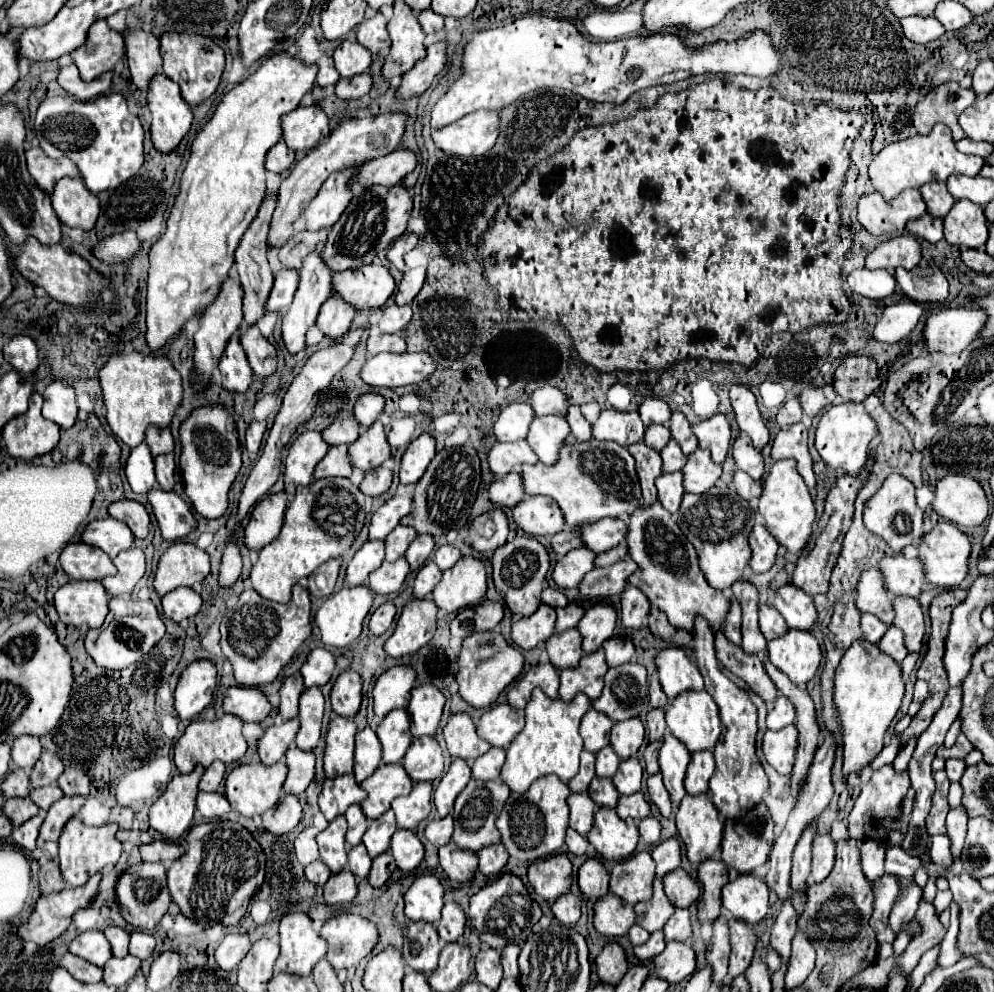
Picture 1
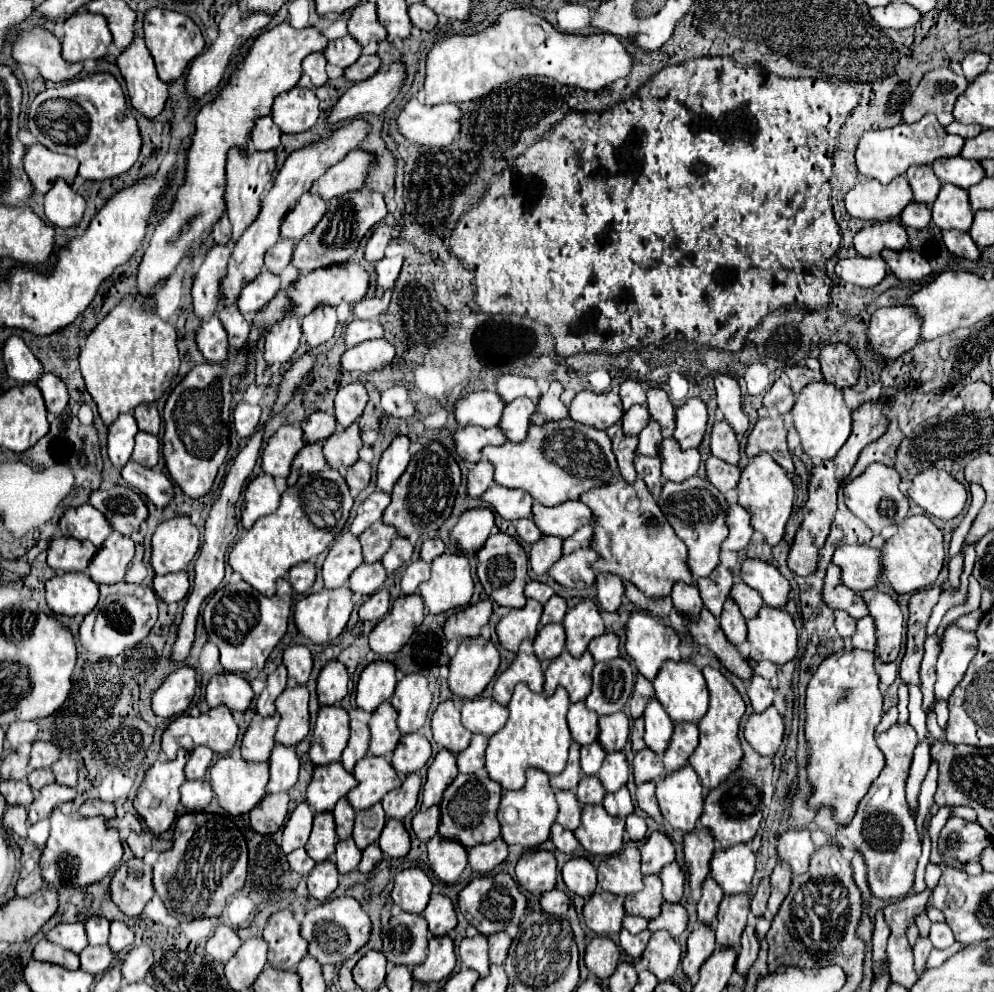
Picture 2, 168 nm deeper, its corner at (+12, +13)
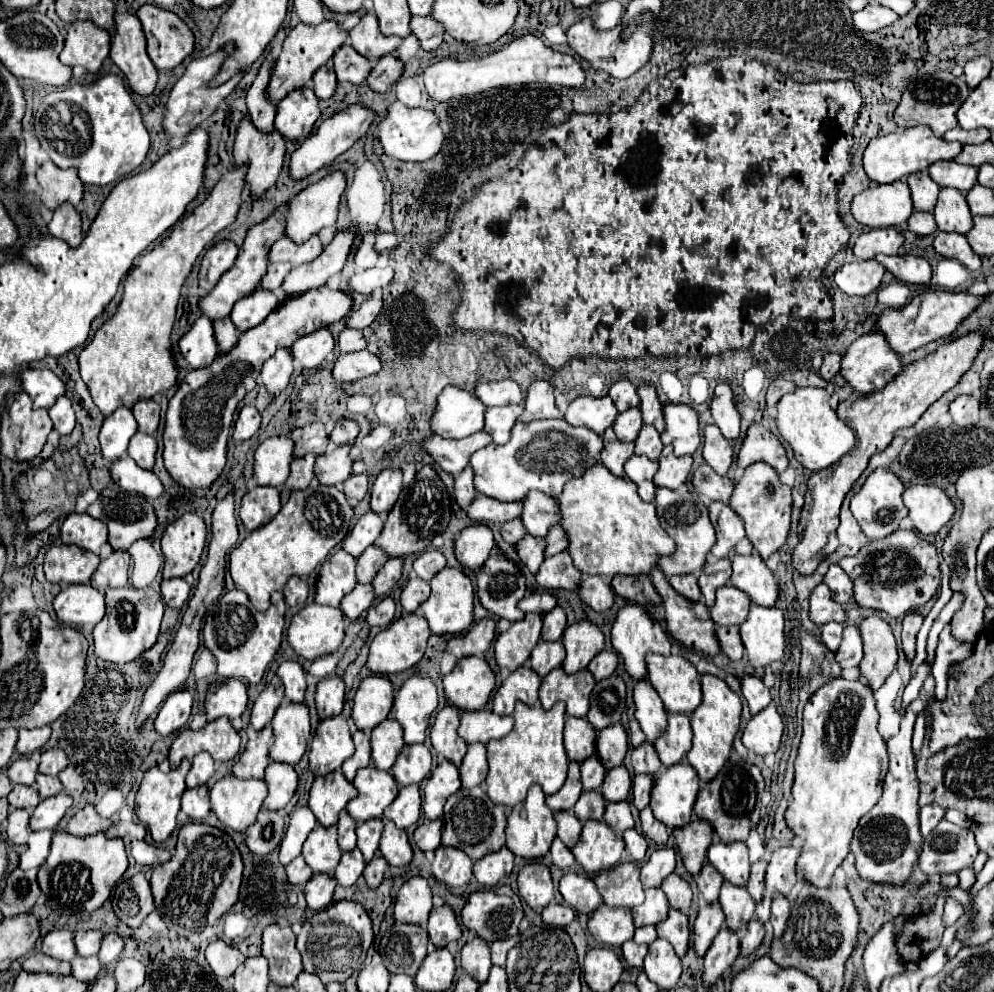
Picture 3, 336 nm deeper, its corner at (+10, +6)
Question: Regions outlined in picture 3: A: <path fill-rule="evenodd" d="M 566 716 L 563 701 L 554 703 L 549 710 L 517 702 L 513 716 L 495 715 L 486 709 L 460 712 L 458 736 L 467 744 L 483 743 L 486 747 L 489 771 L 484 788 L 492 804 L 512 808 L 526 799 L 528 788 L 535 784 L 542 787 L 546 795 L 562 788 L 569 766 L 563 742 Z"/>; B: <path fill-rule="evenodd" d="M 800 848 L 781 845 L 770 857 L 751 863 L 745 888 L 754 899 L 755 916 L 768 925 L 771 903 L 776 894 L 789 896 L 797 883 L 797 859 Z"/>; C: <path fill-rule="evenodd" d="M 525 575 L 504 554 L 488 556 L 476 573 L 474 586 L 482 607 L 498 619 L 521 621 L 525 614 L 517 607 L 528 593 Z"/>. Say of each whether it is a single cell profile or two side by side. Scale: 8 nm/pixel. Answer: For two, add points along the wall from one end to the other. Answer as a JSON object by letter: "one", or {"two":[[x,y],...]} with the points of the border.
{"A":{"two":[[513,716],[512,727],[509,732],[501,738],[492,739],[485,746]]},"B":{"two":[[768,857],[764,872],[764,888],[757,904]]},"C":"one"}

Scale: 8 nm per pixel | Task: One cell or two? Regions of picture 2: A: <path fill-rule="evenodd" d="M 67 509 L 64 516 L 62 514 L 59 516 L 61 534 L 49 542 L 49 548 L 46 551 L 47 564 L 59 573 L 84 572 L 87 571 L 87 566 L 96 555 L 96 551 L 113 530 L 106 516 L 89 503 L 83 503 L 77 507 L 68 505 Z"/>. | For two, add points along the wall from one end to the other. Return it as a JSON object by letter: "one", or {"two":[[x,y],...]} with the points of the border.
{"A":{"two":[[60,534],[91,541],[98,548]]}}

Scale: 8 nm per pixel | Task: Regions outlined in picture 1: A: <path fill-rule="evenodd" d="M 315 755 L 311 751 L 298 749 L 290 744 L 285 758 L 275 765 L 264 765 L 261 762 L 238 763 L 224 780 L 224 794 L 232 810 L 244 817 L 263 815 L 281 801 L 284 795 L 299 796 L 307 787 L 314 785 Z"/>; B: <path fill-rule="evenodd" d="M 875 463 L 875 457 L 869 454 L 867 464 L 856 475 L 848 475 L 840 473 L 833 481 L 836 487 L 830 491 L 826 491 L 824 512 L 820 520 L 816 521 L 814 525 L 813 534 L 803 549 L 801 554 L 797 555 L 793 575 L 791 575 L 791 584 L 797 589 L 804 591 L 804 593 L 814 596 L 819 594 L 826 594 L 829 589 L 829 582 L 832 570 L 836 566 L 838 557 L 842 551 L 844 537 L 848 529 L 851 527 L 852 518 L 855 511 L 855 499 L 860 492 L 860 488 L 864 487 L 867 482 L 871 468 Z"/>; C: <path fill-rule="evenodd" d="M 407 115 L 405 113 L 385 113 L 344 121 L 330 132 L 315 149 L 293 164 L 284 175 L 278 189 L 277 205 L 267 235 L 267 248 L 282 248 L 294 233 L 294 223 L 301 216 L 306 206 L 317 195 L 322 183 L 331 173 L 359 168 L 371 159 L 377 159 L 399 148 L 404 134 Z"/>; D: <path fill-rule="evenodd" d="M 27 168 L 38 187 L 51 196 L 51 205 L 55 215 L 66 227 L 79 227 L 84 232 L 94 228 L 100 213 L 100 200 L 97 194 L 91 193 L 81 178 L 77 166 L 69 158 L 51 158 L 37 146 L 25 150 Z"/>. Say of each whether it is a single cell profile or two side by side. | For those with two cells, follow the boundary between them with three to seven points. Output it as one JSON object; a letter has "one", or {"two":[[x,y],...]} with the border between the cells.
{"A":{"two":[[284,759],[287,767],[281,787],[281,791],[284,794]]},"B":"one","C":"one","D":{"two":[[80,176],[63,176],[56,182],[50,193],[51,195]]}}

